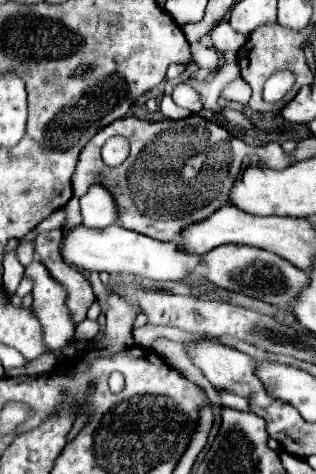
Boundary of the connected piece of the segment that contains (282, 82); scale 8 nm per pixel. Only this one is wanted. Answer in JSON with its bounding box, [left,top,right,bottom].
[266,70,296,102]

